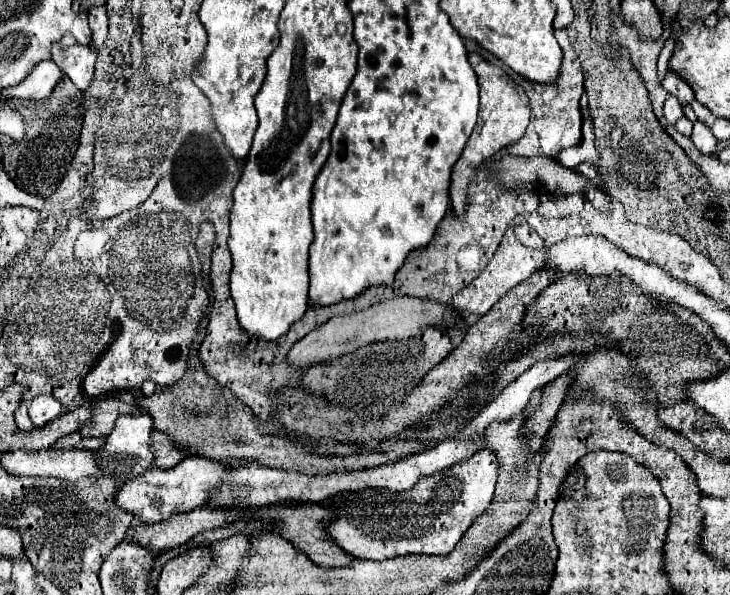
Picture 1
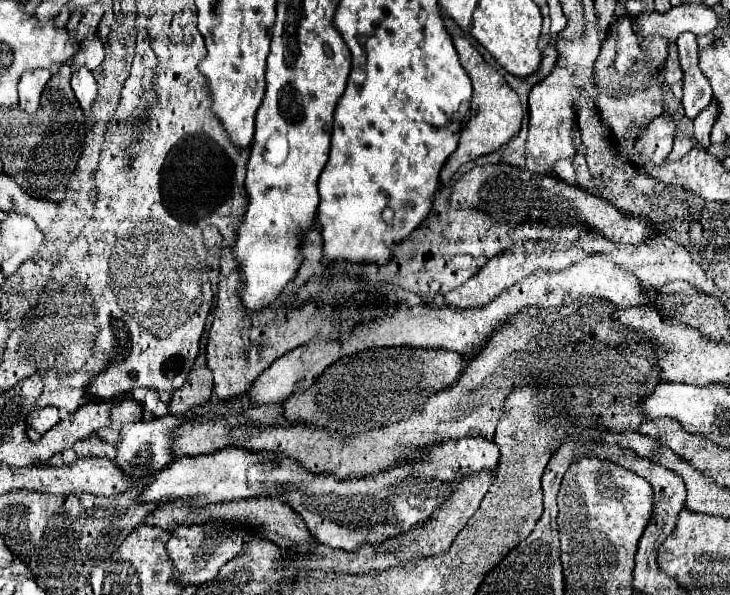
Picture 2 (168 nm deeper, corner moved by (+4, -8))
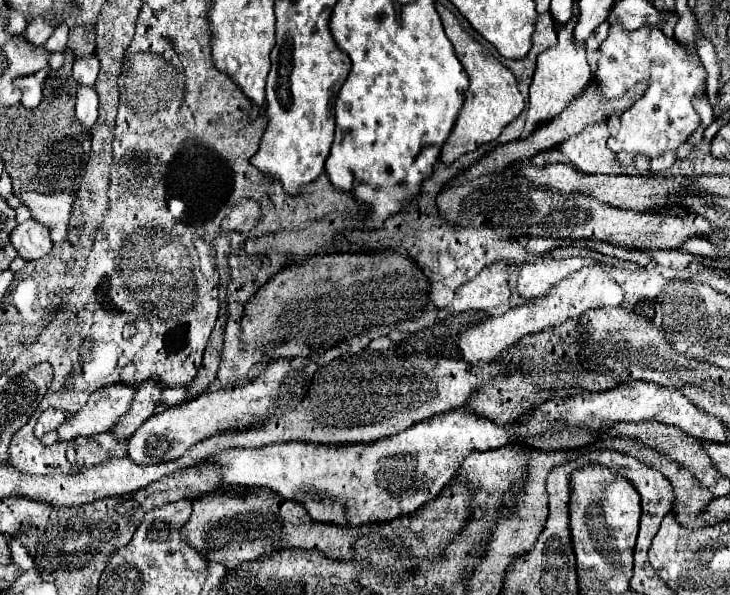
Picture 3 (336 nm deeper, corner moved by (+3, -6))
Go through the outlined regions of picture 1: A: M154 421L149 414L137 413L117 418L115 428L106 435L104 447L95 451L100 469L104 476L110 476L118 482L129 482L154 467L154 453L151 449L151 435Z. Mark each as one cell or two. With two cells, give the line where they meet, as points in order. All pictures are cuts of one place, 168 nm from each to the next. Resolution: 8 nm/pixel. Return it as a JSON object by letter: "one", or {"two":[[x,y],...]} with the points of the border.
{"A":"one"}

